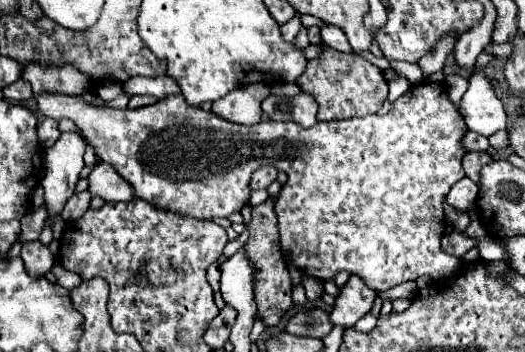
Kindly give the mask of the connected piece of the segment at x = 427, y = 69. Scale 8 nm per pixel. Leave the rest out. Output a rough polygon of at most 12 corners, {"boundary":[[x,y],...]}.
{"boundary":[[443,37],[423,59],[423,75],[443,69],[457,37]]}

